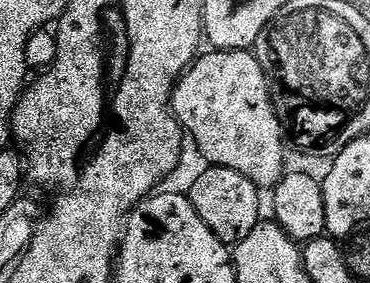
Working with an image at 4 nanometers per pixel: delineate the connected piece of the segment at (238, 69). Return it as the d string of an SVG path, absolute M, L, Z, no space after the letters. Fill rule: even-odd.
M216 49L202 54L193 60L193 66L181 76L173 91L173 114L182 128L193 138L197 151L206 164L226 167L243 173L259 189L272 189L287 174L285 167L285 147L287 139L275 113L273 95L269 91L269 79L263 73L256 54L248 51L218 51Z

